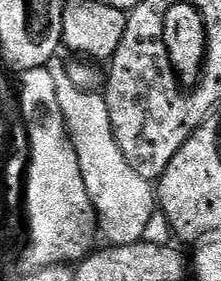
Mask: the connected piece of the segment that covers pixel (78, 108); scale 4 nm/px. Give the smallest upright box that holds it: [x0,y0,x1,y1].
[47,56,155,245]

